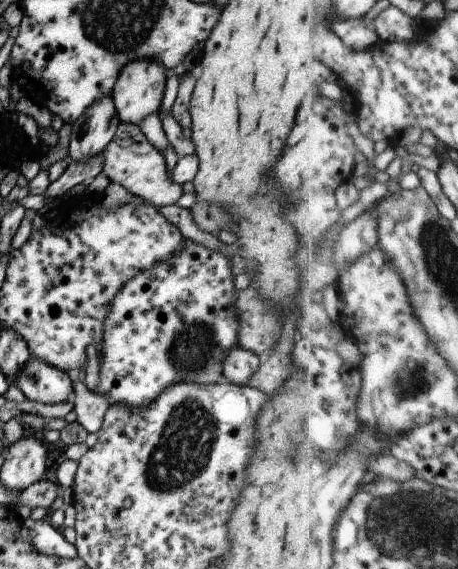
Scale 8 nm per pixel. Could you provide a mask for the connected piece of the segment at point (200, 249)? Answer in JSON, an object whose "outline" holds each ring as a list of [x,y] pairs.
{"outline":[[[186,242],[177,254],[170,256],[167,260],[157,262],[150,269],[141,270],[140,273],[134,274],[112,298],[109,305],[109,312],[103,321],[103,334],[101,351],[99,355],[99,374],[98,384],[94,392],[105,393],[110,404],[122,404],[126,408],[143,408],[150,405],[151,401],[163,392],[165,387],[175,384],[176,382],[192,382],[197,384],[214,384],[219,375],[221,375],[221,365],[227,351],[237,345],[236,332],[239,328],[238,318],[235,317],[233,301],[235,300],[235,289],[232,284],[234,276],[232,275],[231,266],[234,260],[226,258],[224,255],[217,253],[193,242]]]}

